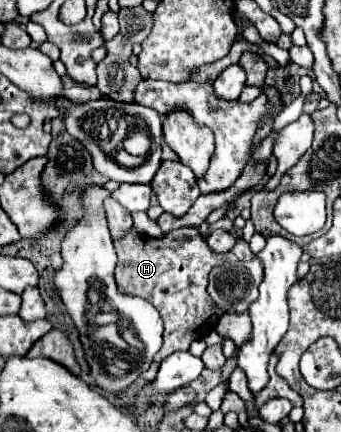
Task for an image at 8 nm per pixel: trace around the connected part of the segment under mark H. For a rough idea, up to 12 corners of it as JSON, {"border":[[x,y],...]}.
{"border":[[196,228],[114,241],[118,288],[152,302],[164,344],[142,378],[222,316],[210,270],[254,258],[216,256]]}

